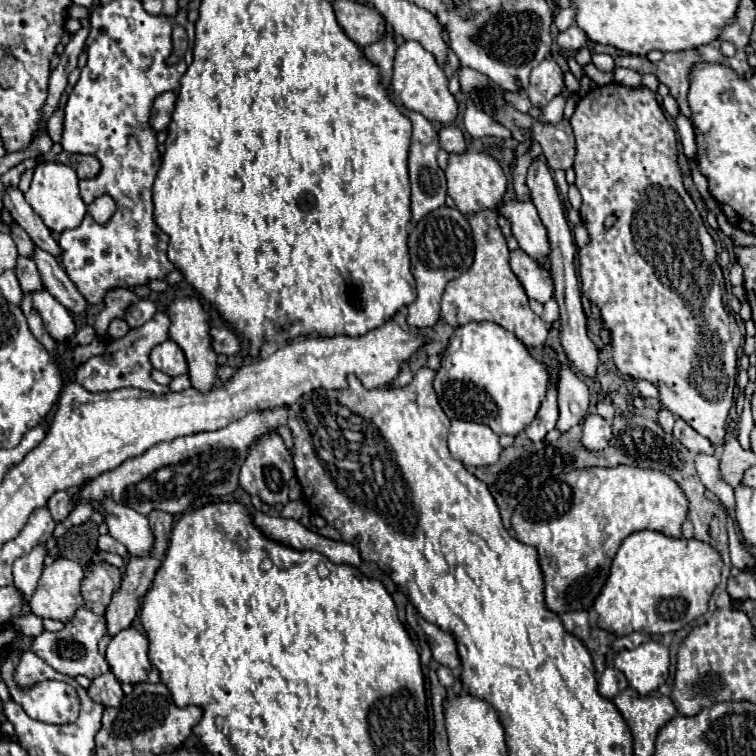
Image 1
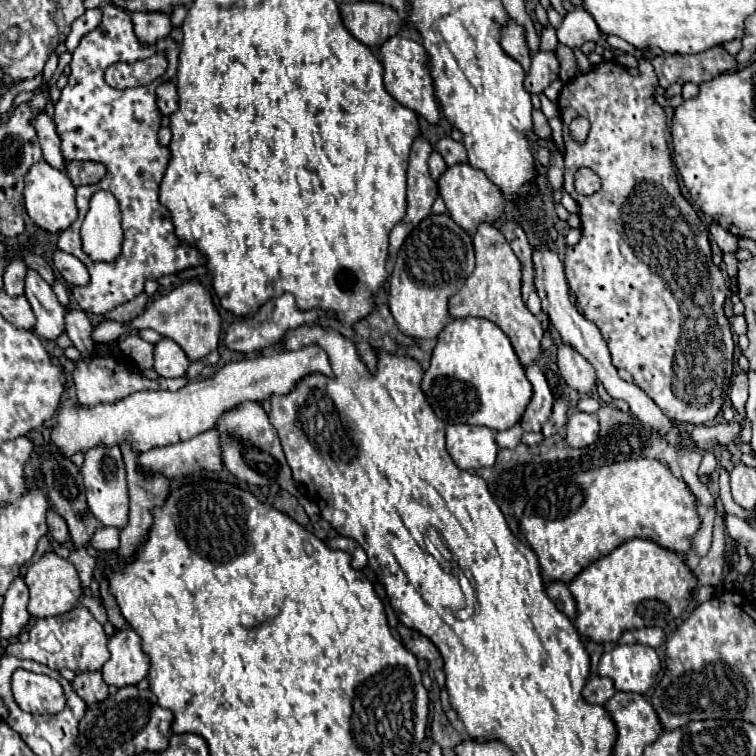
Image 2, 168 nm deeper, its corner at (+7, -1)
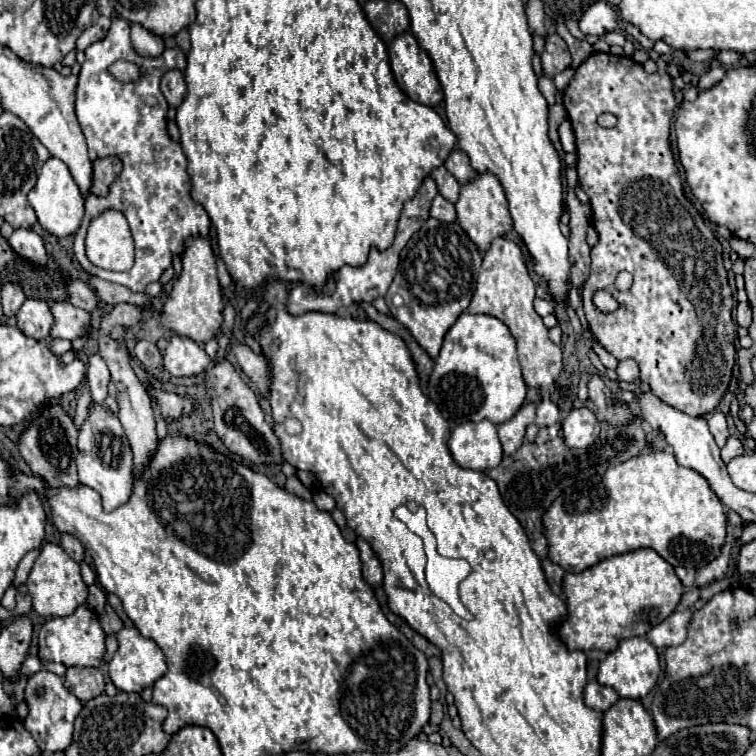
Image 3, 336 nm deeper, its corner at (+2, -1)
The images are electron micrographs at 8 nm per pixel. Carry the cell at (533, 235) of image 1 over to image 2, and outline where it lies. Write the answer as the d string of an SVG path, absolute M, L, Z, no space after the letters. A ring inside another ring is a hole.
M547 245L535 247L535 249L533 249L533 271L535 271L535 291L537 291L537 295L541 297L543 313L549 315L549 321L551 321L551 325L561 333L561 339L563 339L565 343L569 343L571 347L575 347L575 349L593 365L593 369L597 371L597 379L603 383L605 391L607 391L613 399L623 399L623 401L627 401L631 413L633 413L639 421L643 421L643 423L647 423L649 427L657 429L657 431L665 437L665 441L667 441L669 445L681 443L681 441L683 441L683 439L681 439L681 427L675 425L675 423L671 423L671 421L661 413L661 409L653 403L653 399L649 399L637 385L625 383L625 381L617 375L617 369L615 369L613 363L611 363L609 349L607 349L607 345L605 345L605 341L603 341L599 329L597 329L591 321L587 321L587 319L575 309L575 305L569 301L569 285L567 285L567 279L565 279L563 263L561 263L561 259L557 257L557 253L555 253L553 249L549 249Z

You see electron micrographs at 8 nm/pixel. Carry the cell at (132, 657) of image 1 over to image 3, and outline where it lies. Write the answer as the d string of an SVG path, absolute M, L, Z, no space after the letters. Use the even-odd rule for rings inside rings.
M124 627L116 633L116 641L118 641L118 649L112 657L112 661L108 663L108 673L112 683L116 685L116 689L124 691L124 693L142 693L146 687L152 687L166 671L166 659L164 653L158 649L158 645L150 639L144 639L136 627Z

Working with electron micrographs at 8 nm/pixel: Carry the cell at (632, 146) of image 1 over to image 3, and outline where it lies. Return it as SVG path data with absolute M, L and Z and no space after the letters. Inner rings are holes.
M592 53L580 63L564 91L564 107L576 133L578 181L590 197L594 227L600 235L598 245L592 247L592 271L582 289L590 329L618 361L630 357L638 363L640 381L650 385L650 391L662 403L692 417L704 417L716 409L732 377L736 329L730 311L734 301L722 263L722 245L694 203L684 195L682 179L672 157L668 135L676 105L672 77L666 73L662 59L658 61L656 73L646 73L644 67L630 57ZM602 113L614 113L618 123L612 129L600 127L596 117ZM620 271L628 271L634 277L634 285L626 293L614 287ZM600 289L612 293L618 301L620 307L616 311L600 313L596 309L592 297Z

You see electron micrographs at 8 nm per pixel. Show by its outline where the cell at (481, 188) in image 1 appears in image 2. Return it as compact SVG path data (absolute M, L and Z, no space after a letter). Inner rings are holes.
M457 163L447 167L447 171L439 177L439 195L443 197L453 221L457 221L457 225L461 225L469 235L475 233L475 227L481 221L495 223L503 213L505 199L501 189L495 183L491 183L485 173L473 169L469 163Z

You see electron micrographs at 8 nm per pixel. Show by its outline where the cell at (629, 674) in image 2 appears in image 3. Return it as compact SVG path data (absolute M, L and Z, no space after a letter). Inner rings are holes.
M646 637L622 639L618 649L608 653L606 659L598 667L598 683L616 689L616 693L622 699L642 699L642 697L646 697L652 691L658 675L660 675L658 653Z

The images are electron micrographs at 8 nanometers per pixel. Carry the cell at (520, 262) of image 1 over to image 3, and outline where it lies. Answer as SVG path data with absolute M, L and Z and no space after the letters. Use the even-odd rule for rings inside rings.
M535 298L534 309L536 309L536 313L538 313L540 317L546 317L546 315L554 313L554 303L552 303L550 299Z

